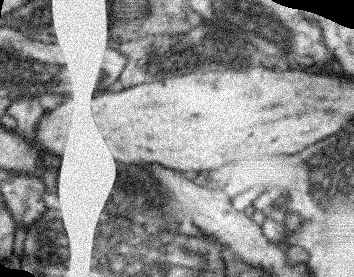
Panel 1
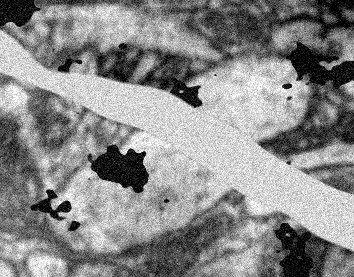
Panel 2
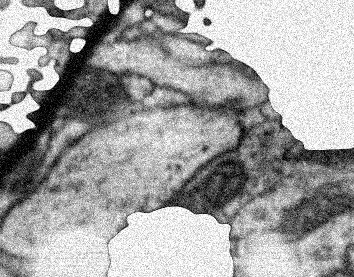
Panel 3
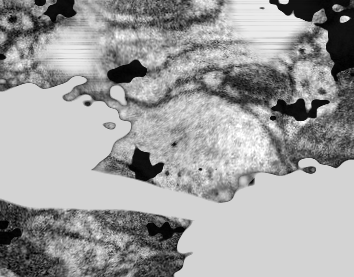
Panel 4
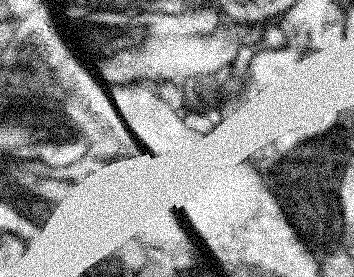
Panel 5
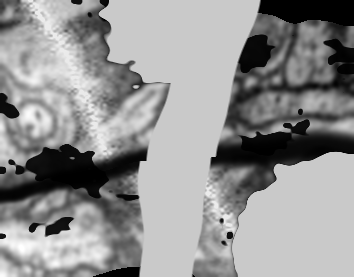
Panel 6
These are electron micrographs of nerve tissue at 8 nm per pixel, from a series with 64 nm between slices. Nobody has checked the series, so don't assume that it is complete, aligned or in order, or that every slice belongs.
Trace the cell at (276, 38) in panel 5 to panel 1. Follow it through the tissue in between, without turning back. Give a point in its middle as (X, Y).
(296, 253)

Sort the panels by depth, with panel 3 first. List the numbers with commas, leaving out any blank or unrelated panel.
3, 4, 5, 1, 2, 6

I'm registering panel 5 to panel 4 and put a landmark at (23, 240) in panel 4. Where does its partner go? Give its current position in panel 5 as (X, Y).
(13, 177)

